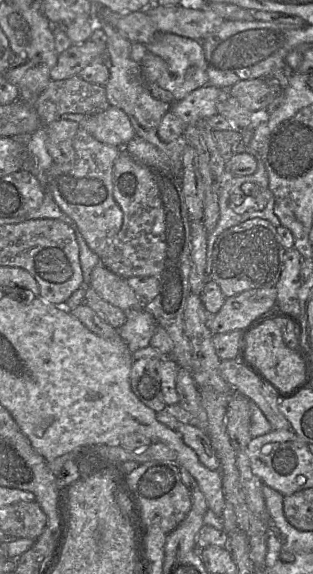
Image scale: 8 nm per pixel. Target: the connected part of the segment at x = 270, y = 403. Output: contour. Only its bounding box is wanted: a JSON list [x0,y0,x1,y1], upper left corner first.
[219,359,291,429]

